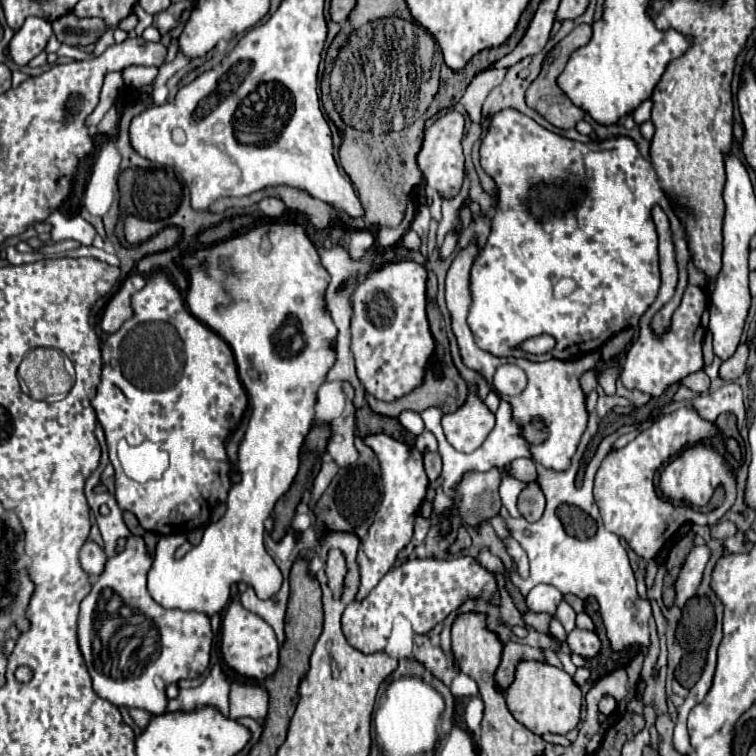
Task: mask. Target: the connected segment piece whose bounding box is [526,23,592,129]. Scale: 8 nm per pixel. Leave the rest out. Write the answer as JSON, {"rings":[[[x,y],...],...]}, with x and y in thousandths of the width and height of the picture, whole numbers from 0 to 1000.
{"rings":[[[762,33],[759,38],[757,38],[757,44],[749,49],[749,52],[743,52],[735,62],[733,62],[733,73],[728,73],[728,81],[722,81],[720,83],[720,89],[717,89],[717,97],[712,99],[712,104],[698,115],[698,120],[696,120],[696,139],[698,142],[704,142],[704,144],[709,144],[722,160],[728,160],[733,168],[741,168],[741,171],[757,171],[757,168],[762,168],[762,163],[775,152],[767,142],[762,142],[751,128],[749,128],[749,123],[735,112],[735,104],[738,104],[738,99],[746,94],[746,86],[749,86],[749,81],[751,81],[751,75],[754,75],[754,70],[757,67],[762,67],[765,62],[770,62],[770,60],[775,60],[778,54],[780,54],[780,49],[783,49],[783,36],[780,33]]]}

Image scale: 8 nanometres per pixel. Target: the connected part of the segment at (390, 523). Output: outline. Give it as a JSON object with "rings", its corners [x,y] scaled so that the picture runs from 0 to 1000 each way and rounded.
{"rings":[[[484,575],[481,586],[495,597],[500,615],[503,615],[503,634],[508,642],[503,673],[495,681],[495,689],[487,700],[484,713],[474,729],[474,747],[476,747],[476,779],[471,792],[481,792],[508,763],[508,758],[521,747],[524,734],[542,718],[548,702],[548,687],[556,676],[566,647],[566,631],[558,615],[558,599],[537,586],[529,586],[513,575]]]}

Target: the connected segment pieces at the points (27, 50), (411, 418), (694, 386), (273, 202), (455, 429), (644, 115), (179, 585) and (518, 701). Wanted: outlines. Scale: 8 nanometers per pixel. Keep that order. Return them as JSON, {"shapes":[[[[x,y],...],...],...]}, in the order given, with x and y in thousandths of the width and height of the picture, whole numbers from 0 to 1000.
{"shapes":[[[[37,22],[29,38],[13,54],[13,75],[21,86],[37,86],[50,70],[58,67],[63,52],[69,49],[66,28],[56,22]]],[[[529,549],[526,557],[532,560],[534,567],[540,567],[545,575],[556,575],[561,570],[561,560],[556,554],[556,549]]],[[[926,488],[926,491],[921,491],[918,496],[907,496],[907,499],[902,501],[902,509],[913,512],[913,515],[921,517],[921,520],[931,520],[931,517],[937,517],[937,512],[939,512],[939,501],[937,501],[937,496],[931,493],[931,488]]],[[[347,263],[347,266],[341,269],[341,274],[344,274],[347,284],[349,284],[349,287],[357,287],[357,290],[370,287],[370,284],[376,282],[376,276],[378,276],[370,263]]],[[[622,522],[603,546],[585,552],[585,565],[593,586],[601,594],[624,599],[653,567],[653,546],[648,546],[630,522]]],[[[857,131],[857,134],[852,134],[852,136],[836,149],[836,155],[839,155],[839,160],[841,160],[844,168],[847,168],[852,160],[860,160],[860,147],[862,147],[862,134]]],[[[341,298],[272,332],[243,340],[243,353],[251,358],[249,409],[304,456],[315,483],[315,499],[333,533],[333,549],[315,591],[312,623],[317,626],[317,636],[302,649],[296,684],[275,694],[265,721],[235,742],[230,742],[228,734],[212,737],[206,721],[209,745],[204,745],[196,758],[196,782],[201,792],[217,803],[265,808],[280,816],[302,800],[304,776],[310,771],[331,774],[344,792],[357,792],[373,774],[373,758],[349,726],[349,689],[392,631],[397,594],[415,557],[418,517],[439,485],[431,454],[439,454],[444,446],[444,433],[429,411],[429,385],[437,364],[426,353],[418,327],[397,298]]],[[[690,874],[683,885],[683,898],[669,917],[669,933],[683,954],[698,962],[709,972],[738,970],[749,972],[767,954],[770,917],[759,898],[738,882],[714,877],[714,874]]]]}

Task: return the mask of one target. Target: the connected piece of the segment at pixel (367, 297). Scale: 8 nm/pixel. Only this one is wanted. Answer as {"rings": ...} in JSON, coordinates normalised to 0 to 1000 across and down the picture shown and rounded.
{"rings":[[[529,345],[489,358],[466,388],[466,406],[466,467],[481,515],[497,528],[526,528],[550,515],[558,507],[563,480],[574,464],[574,448],[563,422],[563,356],[548,345]]]}

